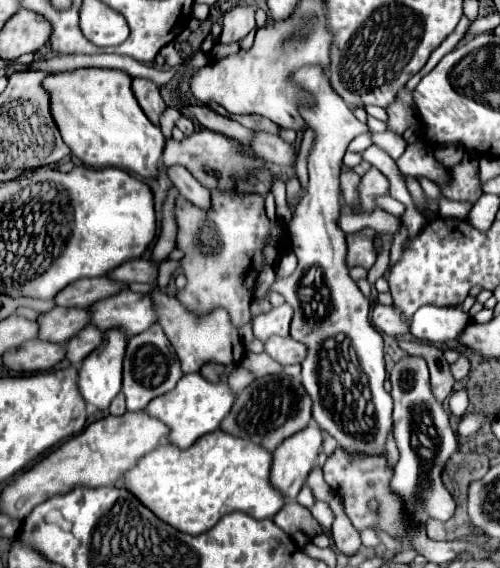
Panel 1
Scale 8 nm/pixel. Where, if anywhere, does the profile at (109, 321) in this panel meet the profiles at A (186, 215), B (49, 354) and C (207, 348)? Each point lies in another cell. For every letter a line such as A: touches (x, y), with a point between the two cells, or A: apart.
A: apart
B: apart
C: touches (153, 307)

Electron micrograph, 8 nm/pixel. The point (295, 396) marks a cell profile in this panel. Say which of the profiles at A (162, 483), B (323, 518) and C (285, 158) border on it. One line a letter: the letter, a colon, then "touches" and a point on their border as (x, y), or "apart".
A: touches (245, 440)
B: apart
C: apart

